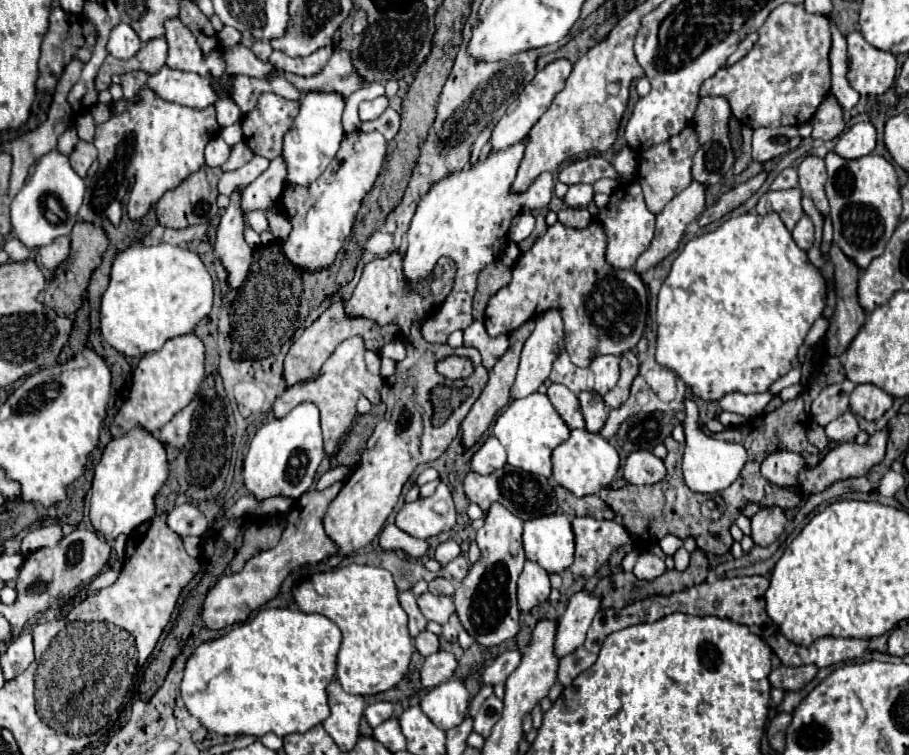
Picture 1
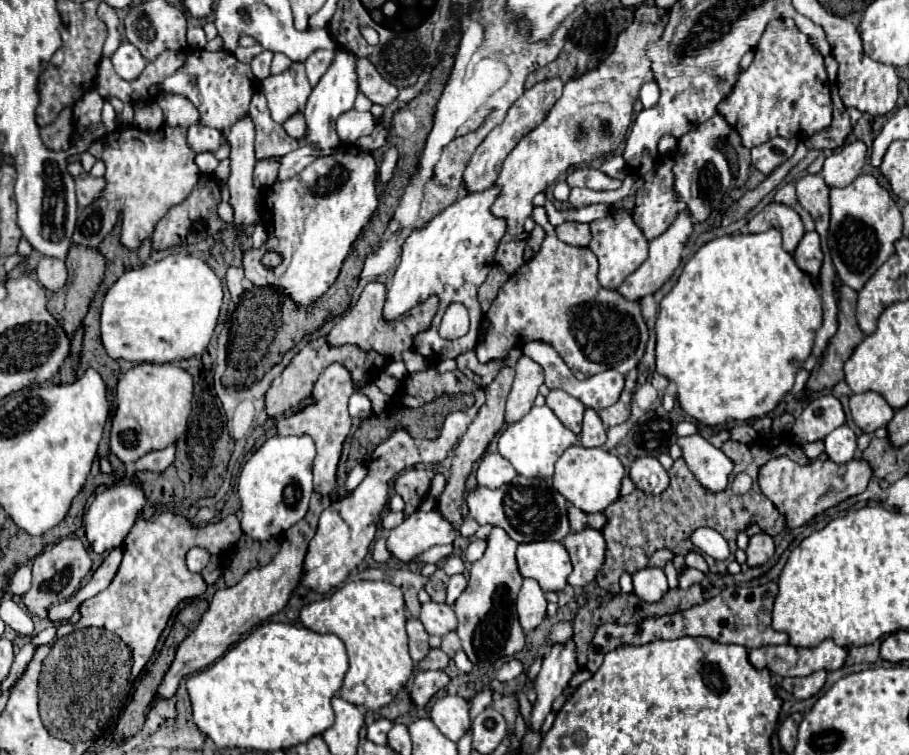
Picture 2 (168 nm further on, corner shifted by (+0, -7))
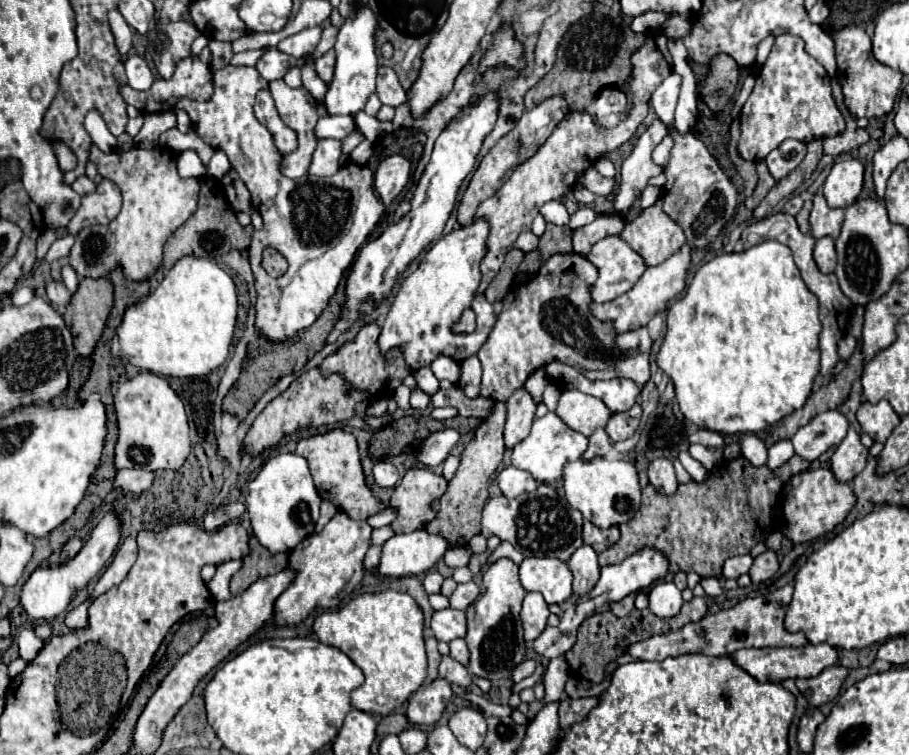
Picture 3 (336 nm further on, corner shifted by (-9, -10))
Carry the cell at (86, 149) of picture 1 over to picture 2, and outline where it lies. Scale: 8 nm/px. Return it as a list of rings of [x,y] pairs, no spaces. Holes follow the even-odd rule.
[[[84,175],[84,177],[76,177],[76,195],[78,195],[78,207],[84,209],[86,205],[90,205],[94,199],[98,199],[102,195],[104,189],[104,179],[96,179],[92,175]]]

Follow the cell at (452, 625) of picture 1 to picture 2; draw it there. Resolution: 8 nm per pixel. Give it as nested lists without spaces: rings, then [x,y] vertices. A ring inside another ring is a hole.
[[[450,631],[448,635],[442,637],[440,649],[448,655],[448,657],[454,657],[454,653],[461,649],[461,643],[456,631]]]

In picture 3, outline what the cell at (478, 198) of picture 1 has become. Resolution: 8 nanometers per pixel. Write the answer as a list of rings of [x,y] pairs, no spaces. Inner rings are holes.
[[[477,220],[467,228],[455,228],[431,246],[419,268],[403,280],[401,290],[391,304],[379,334],[381,354],[401,350],[407,366],[411,370],[419,370],[431,366],[437,356],[449,356],[455,362],[463,362],[479,352],[501,312],[501,304],[489,304],[483,294],[477,294],[481,282],[479,262],[485,256],[487,234],[487,222]],[[465,308],[475,310],[477,328],[471,334],[457,334],[453,332],[453,326],[459,322]]]

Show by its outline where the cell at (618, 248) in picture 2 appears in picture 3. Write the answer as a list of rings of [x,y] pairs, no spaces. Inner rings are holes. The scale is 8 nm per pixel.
[[[607,236],[599,240],[587,260],[599,270],[597,280],[591,286],[593,302],[609,302],[629,292],[645,272],[645,262],[633,252],[619,236]]]

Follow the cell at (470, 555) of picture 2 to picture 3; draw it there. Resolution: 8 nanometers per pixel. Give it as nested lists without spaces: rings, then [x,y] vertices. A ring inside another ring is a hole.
[[[501,542],[501,544],[499,544],[499,548],[489,556],[489,564],[497,562],[497,560],[501,560],[501,558],[511,558],[515,564],[521,564],[521,562],[523,562],[521,552],[517,552],[509,542]]]

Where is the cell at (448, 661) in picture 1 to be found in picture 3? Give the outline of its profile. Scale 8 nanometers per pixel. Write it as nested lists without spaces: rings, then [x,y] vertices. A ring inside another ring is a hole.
[[[437,678],[435,682],[421,686],[409,698],[405,714],[407,720],[413,724],[435,724],[441,718],[451,694],[451,686],[443,678]]]

